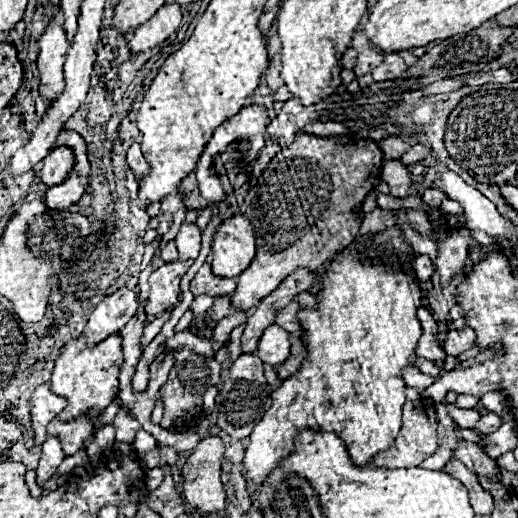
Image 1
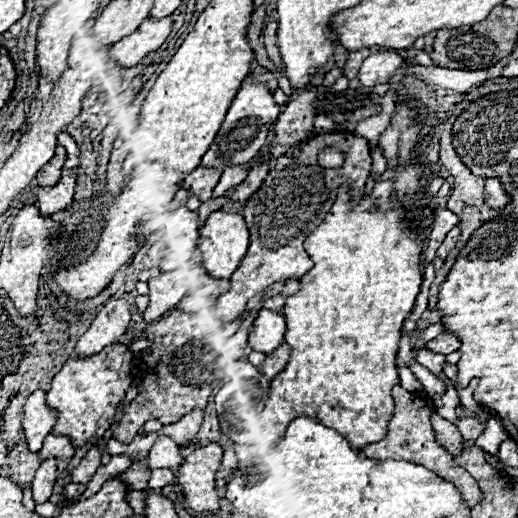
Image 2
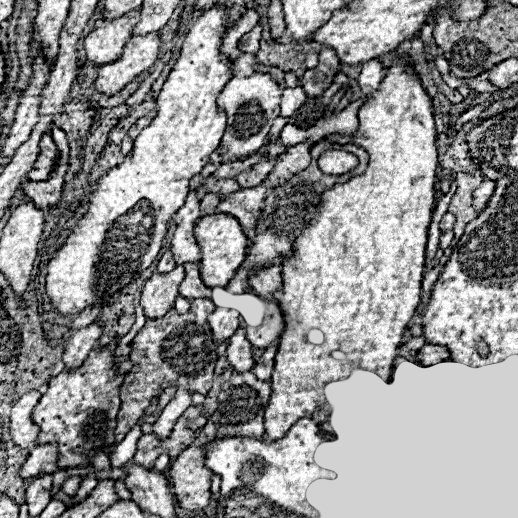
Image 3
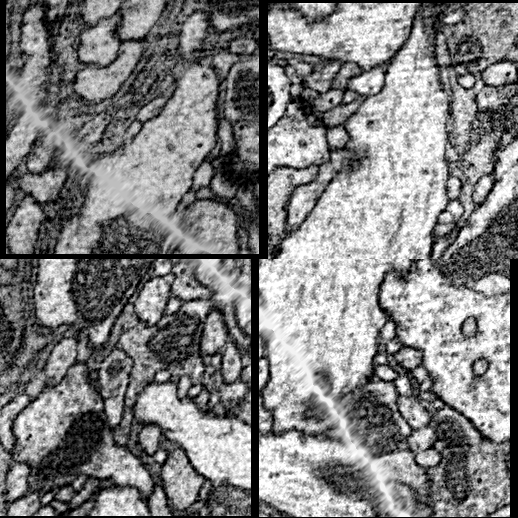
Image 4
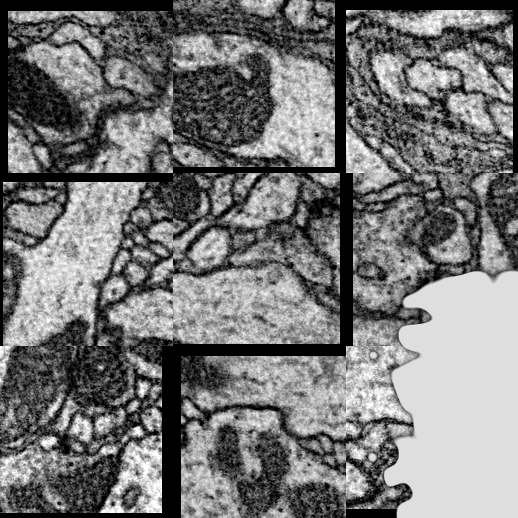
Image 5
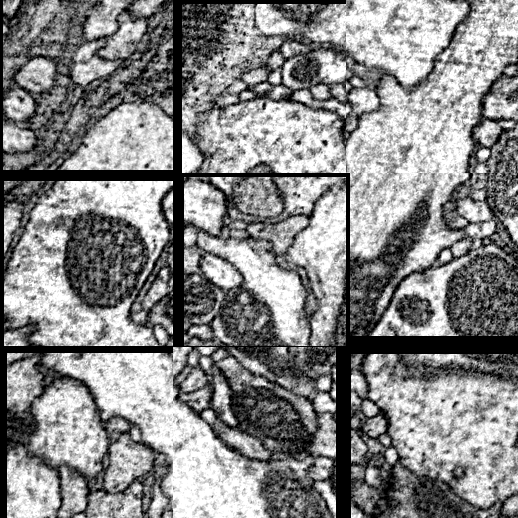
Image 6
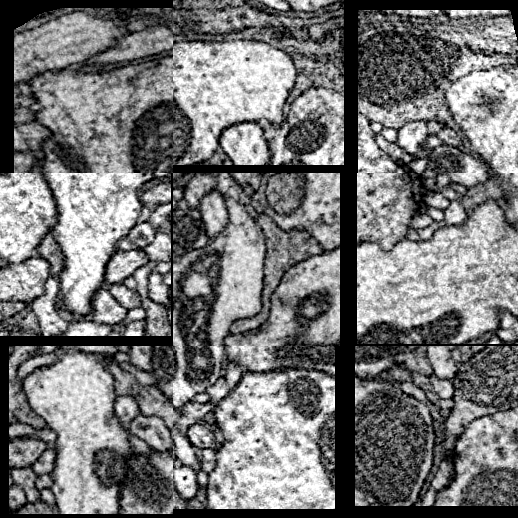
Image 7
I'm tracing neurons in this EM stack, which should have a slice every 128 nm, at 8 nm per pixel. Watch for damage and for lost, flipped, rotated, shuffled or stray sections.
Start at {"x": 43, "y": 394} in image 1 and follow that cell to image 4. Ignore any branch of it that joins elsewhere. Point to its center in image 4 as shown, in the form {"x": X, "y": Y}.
{"x": 5, "y": 426}

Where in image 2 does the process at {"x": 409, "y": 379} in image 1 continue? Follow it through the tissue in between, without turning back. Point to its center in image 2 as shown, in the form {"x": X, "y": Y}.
{"x": 407, "y": 357}

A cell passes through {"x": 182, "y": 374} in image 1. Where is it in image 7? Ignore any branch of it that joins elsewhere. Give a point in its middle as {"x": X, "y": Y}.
{"x": 181, "y": 232}

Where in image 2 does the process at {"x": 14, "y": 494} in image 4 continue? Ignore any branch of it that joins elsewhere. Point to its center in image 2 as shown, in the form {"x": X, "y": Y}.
{"x": 56, "y": 446}

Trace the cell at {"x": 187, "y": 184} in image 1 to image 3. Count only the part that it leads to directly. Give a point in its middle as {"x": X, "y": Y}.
{"x": 220, "y": 187}

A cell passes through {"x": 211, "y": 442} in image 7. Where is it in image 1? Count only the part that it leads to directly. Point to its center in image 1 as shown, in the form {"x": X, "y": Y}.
{"x": 460, "y": 340}

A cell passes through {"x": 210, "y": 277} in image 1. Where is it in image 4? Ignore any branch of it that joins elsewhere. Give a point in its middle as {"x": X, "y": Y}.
{"x": 186, "y": 288}

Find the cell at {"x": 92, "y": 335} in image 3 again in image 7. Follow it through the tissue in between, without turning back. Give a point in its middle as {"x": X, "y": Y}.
{"x": 30, "y": 138}

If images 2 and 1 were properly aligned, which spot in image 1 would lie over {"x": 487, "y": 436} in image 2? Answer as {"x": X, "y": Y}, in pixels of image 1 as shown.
{"x": 489, "y": 440}

